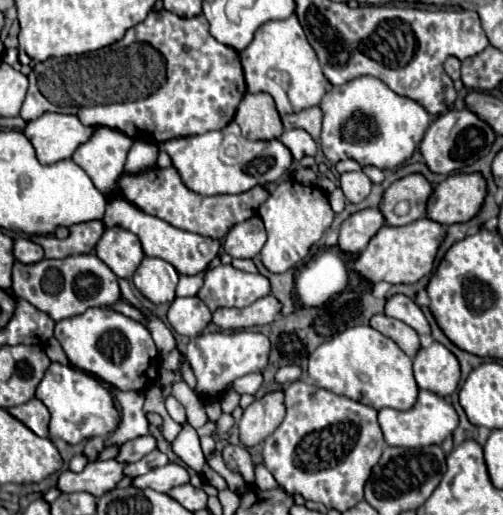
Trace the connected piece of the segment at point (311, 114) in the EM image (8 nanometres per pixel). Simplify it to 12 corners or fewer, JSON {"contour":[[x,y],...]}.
{"contour":[[308,107],[282,119],[284,129],[304,129],[320,141],[322,111]]}

